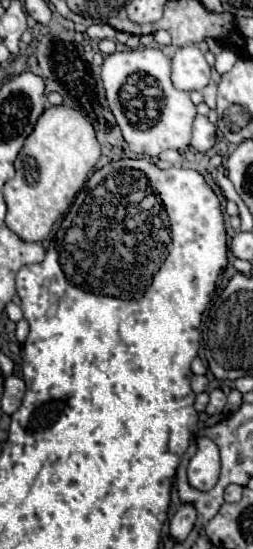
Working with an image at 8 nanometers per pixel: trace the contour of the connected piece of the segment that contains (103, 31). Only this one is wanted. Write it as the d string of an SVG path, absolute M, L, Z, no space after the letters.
M96 24L96 26L90 26L86 30L86 34L92 38L92 40L104 40L104 38L114 38L116 36L116 30L110 28L108 24Z

